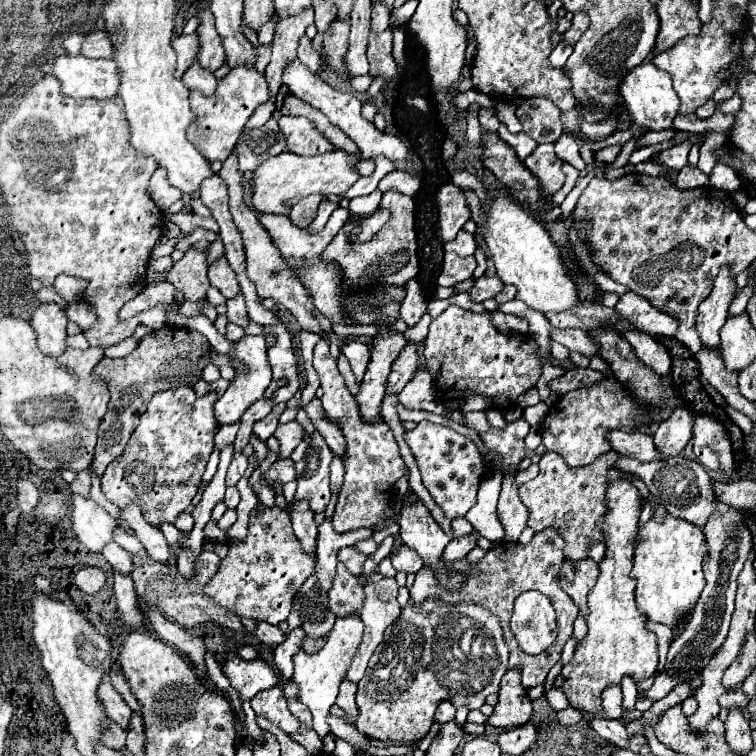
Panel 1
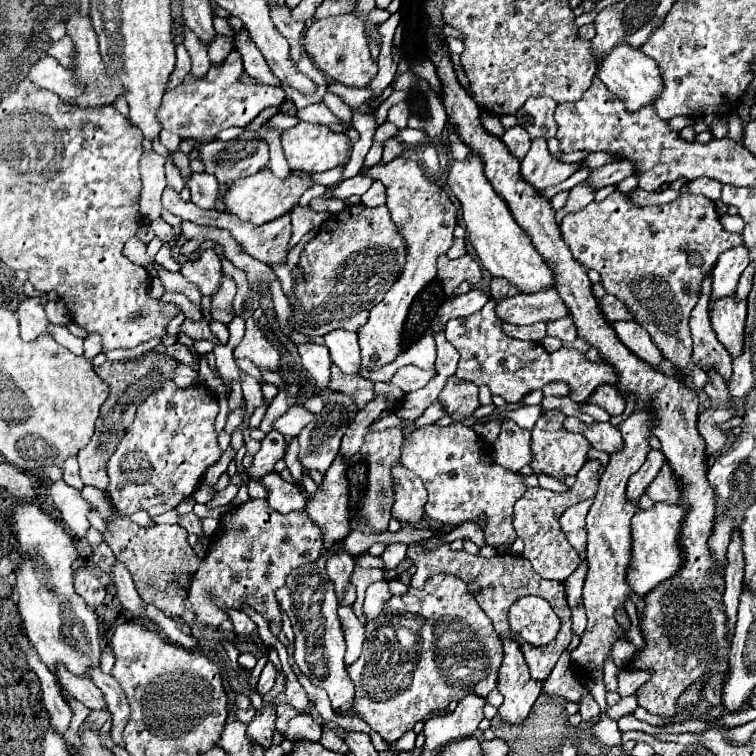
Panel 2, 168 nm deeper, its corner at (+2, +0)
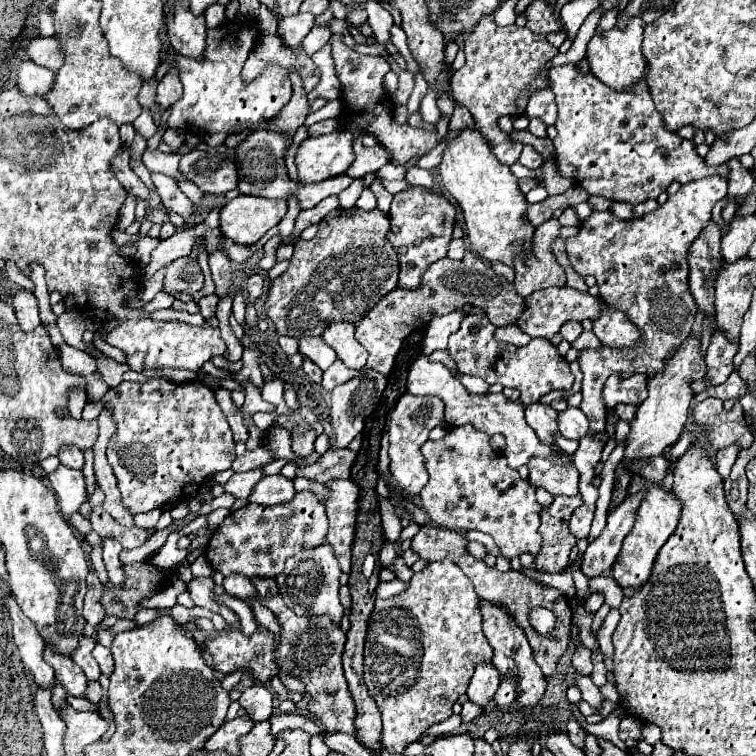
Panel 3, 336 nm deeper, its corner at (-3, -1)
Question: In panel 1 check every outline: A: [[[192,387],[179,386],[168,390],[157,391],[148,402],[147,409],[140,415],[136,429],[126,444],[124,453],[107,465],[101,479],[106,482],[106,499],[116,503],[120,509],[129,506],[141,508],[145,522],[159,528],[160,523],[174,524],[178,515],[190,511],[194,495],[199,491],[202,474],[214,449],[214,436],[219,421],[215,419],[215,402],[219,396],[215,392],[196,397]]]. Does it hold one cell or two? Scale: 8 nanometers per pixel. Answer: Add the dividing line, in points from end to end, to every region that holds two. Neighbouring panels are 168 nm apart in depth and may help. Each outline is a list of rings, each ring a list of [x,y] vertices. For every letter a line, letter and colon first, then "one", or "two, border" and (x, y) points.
A: one

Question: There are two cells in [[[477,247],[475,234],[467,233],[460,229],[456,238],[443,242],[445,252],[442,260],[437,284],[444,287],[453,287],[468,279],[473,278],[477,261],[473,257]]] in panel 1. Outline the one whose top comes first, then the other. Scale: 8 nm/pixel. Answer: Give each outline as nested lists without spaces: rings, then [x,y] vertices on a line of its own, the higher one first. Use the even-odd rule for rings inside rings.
[[[460,229],[456,238],[450,241],[443,242],[444,252],[453,252],[453,254],[460,255],[460,257],[474,256],[477,247],[475,234],[467,233],[464,229]]]
[[[445,252],[437,284],[444,287],[456,286],[458,282],[473,278],[476,266],[477,261],[473,256],[460,257],[453,252]]]

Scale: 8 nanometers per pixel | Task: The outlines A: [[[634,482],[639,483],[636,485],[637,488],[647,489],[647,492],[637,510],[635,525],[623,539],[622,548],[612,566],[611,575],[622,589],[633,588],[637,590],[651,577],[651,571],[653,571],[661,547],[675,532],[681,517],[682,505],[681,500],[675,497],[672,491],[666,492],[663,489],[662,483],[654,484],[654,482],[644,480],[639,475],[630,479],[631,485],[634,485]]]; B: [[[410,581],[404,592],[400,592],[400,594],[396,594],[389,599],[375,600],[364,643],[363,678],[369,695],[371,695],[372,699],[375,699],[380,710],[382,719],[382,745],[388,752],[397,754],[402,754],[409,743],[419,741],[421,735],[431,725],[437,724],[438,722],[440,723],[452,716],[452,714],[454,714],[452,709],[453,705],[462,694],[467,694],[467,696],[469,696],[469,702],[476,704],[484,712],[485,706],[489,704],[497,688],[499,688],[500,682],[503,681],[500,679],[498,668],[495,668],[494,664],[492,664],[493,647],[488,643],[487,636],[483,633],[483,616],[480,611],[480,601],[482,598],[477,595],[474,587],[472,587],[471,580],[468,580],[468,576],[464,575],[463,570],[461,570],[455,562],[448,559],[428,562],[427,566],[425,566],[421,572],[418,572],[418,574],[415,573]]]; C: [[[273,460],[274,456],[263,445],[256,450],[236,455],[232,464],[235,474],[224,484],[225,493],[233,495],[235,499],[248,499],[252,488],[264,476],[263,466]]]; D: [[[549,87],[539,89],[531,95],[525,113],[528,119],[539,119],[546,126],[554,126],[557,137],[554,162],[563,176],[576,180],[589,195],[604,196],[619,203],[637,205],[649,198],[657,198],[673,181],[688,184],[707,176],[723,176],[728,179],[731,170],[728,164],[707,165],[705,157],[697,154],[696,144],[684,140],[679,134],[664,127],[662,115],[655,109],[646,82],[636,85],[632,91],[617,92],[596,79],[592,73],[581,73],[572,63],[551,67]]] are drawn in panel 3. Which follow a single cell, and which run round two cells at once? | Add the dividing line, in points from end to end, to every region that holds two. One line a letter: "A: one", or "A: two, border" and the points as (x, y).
A: one
B: two, border (491, 663), (478, 663), (474, 667), (466, 687), (466, 693)
C: two, border (262, 467), (254, 467), (235, 473)
D: two, border (550, 86), (557, 109), (554, 125)

